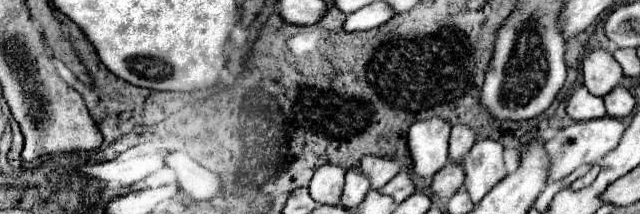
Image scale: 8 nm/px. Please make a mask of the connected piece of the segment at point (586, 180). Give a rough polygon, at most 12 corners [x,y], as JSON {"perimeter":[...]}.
{"perimeter":[[591,166],[583,178],[571,184],[573,190],[585,188],[597,178],[599,166]]}

